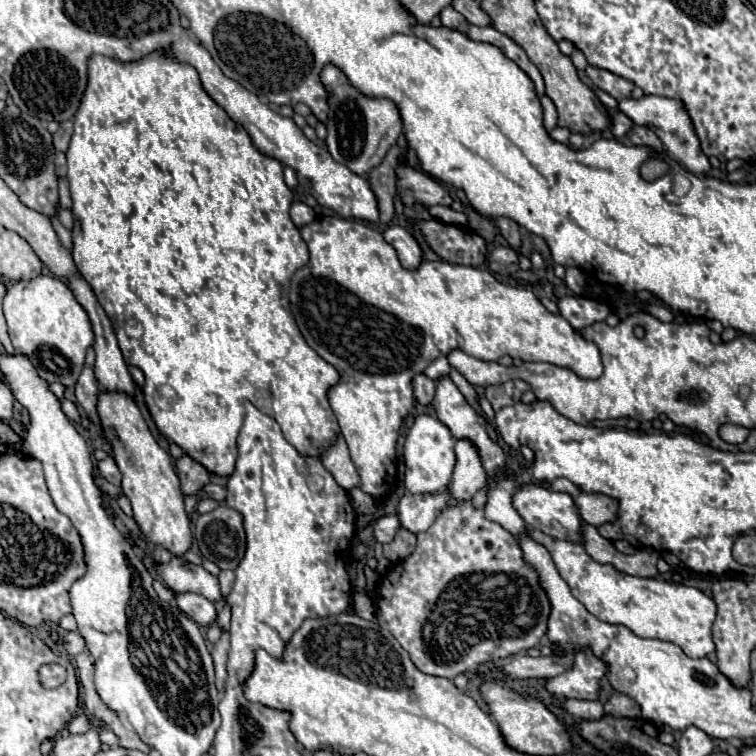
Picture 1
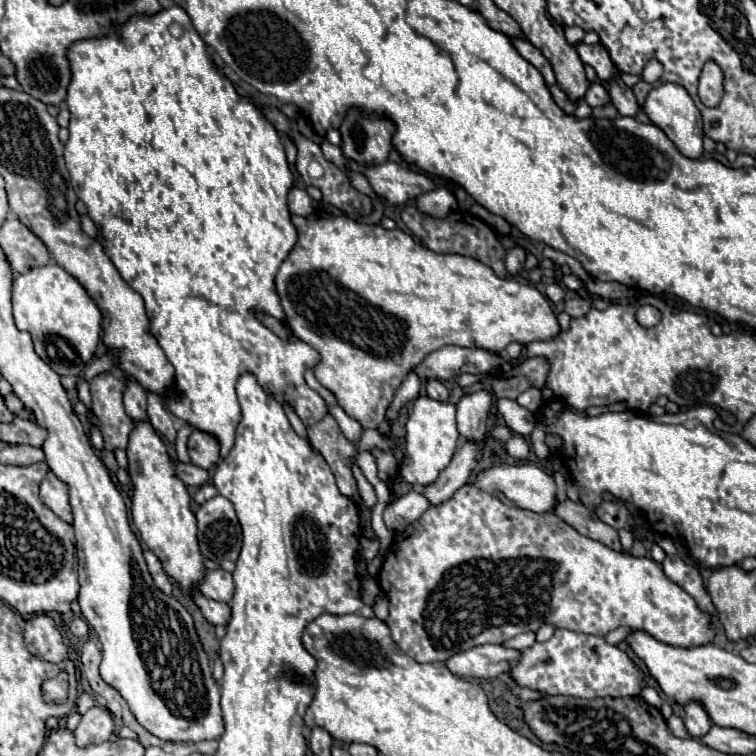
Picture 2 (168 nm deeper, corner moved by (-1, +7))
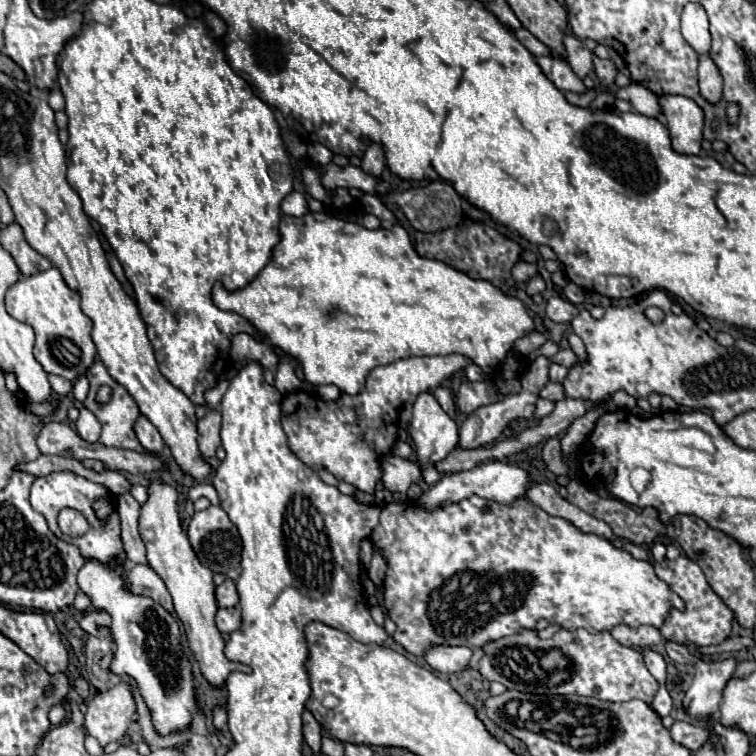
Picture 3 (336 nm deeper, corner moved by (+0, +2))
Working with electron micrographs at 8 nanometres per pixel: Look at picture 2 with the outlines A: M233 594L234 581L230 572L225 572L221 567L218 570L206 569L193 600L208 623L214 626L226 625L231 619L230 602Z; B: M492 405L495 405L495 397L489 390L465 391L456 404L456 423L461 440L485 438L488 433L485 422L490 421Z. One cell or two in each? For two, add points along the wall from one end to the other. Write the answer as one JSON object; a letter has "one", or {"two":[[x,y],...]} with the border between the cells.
{"A":{"two":[[198,593],[202,593],[217,601],[229,603]]},"B":"one"}

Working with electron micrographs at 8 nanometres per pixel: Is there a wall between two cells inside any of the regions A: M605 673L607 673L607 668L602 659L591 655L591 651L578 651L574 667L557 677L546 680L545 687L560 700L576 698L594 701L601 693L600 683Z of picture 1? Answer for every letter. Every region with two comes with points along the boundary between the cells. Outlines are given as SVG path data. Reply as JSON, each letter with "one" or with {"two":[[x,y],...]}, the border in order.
{"A":"one"}

